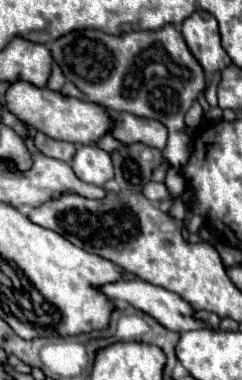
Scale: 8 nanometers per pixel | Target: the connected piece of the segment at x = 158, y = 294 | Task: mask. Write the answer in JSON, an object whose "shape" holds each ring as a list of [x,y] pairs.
{"shape":[[[133,278],[133,280],[117,280],[117,282],[111,282],[111,284],[103,284],[103,286],[99,286],[99,292],[103,292],[113,302],[115,300],[125,300],[125,302],[133,304],[135,308],[139,308],[141,312],[153,316],[155,320],[159,320],[159,324],[163,324],[165,328],[175,330],[175,332],[187,332],[187,330],[195,330],[195,328],[203,328],[203,326],[209,328],[207,324],[203,324],[197,318],[193,318],[193,308],[181,296],[177,296],[177,294],[165,290],[165,288],[153,286],[149,282],[143,282],[139,278]]]}

